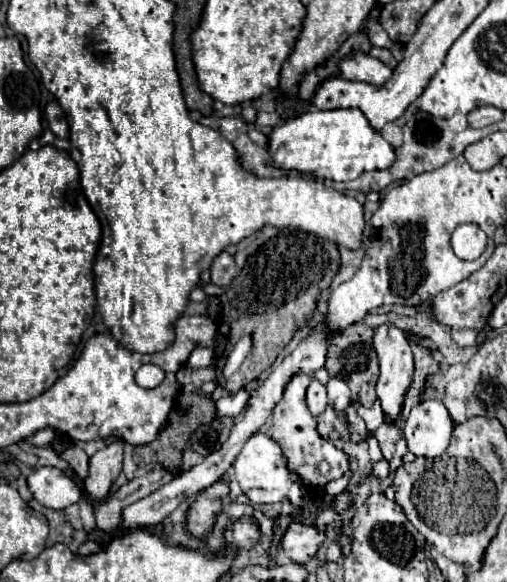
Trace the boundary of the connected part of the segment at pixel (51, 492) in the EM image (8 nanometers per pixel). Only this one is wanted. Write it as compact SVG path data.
M39 467L27 477L27 487L33 499L49 509L65 509L81 499L77 483L61 469Z

